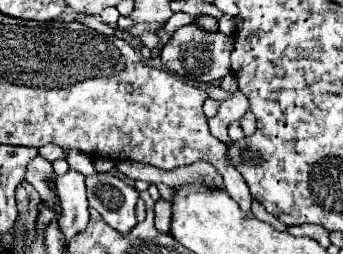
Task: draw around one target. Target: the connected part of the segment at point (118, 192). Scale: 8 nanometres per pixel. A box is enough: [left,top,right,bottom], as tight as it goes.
[86,173,138,235]

